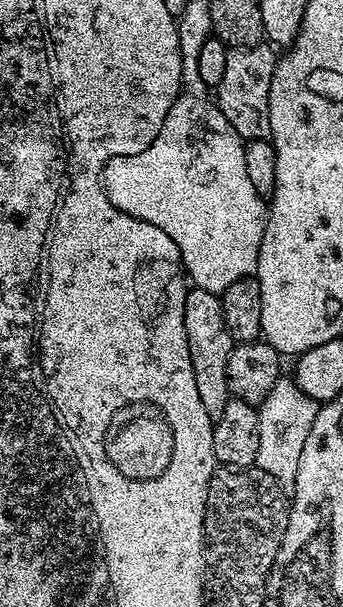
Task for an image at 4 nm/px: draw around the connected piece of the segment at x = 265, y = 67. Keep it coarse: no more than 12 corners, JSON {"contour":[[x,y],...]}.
{"contour":[[266,42],[229,49],[216,101],[244,141],[271,137]]}

